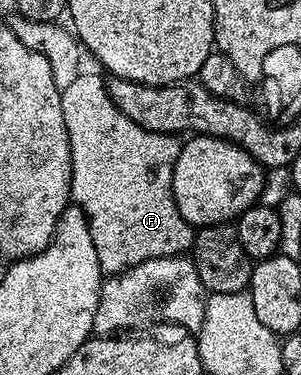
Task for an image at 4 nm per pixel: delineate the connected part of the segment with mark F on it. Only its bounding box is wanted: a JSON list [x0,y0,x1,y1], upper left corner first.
[61,71,193,277]

